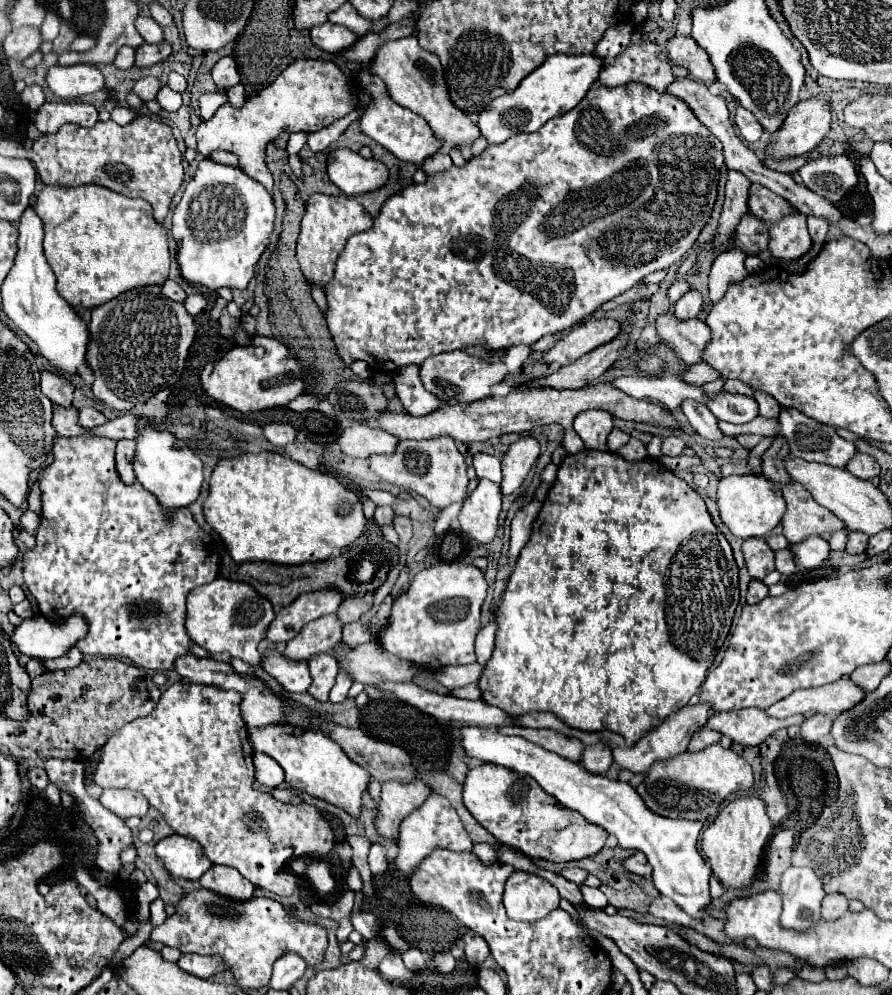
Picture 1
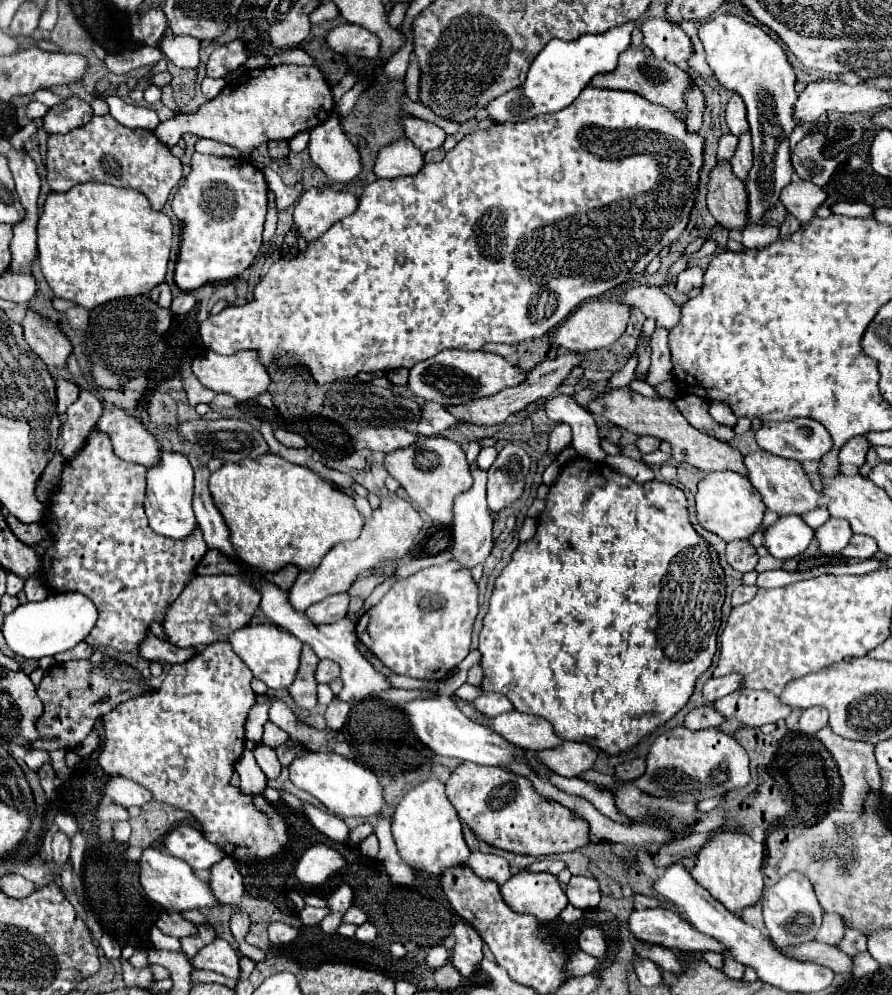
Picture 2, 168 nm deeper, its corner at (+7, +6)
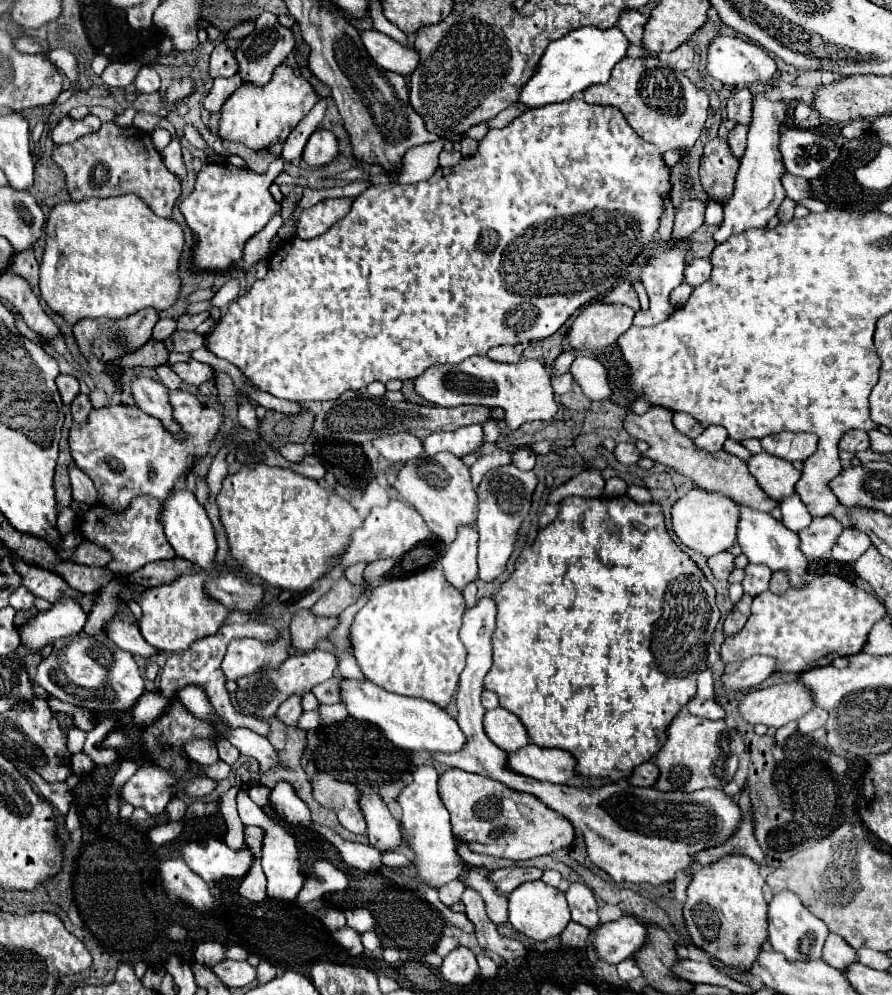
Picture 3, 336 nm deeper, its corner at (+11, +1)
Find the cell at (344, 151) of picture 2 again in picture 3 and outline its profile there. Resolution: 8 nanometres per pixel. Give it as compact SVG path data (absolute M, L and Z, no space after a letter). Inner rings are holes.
M315 129L309 137L305 149L303 149L303 161L311 167L321 167L337 159L339 145L333 131L327 129Z

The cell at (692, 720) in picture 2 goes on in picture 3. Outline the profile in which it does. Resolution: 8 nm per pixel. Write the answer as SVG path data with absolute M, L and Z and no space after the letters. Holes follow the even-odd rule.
M695 697L695 699L691 699L691 701L687 703L687 711L689 711L691 715L703 717L703 719L713 719L713 721L725 717L723 707L721 707L715 699L699 699L699 697Z

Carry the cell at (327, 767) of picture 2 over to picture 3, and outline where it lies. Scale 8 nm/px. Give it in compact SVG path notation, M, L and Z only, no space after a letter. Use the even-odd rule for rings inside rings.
M361 793L359 807L365 815L367 835L373 847L377 847L379 851L387 851L403 843L399 823L393 819L379 793Z

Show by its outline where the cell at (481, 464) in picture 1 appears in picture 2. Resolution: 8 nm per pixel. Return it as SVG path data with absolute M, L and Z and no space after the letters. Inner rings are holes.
M483 448L479 452L479 458L477 458L477 466L483 468L483 470L489 470L489 466L495 462L497 458L497 450L495 448Z

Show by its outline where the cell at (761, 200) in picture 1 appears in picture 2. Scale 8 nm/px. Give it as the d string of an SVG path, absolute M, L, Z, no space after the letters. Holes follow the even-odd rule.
M745 132L739 136L739 144L735 148L735 154L731 158L731 166L733 166L733 174L737 174L737 178L741 178L745 182L749 166L751 166L751 134Z

